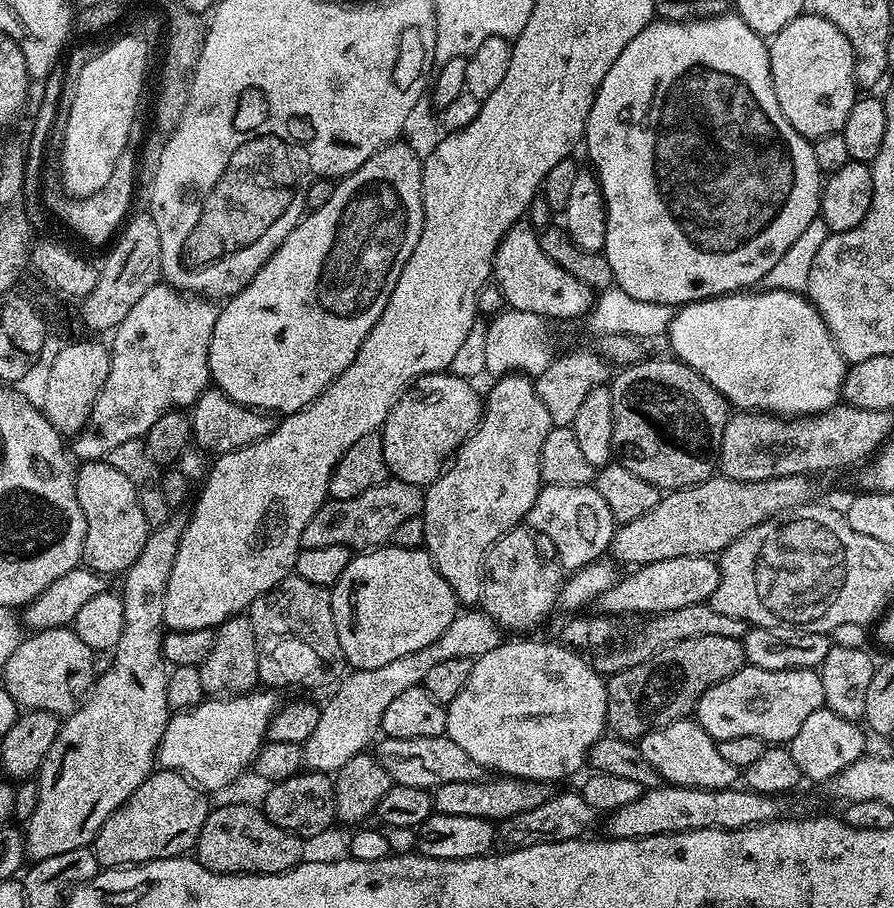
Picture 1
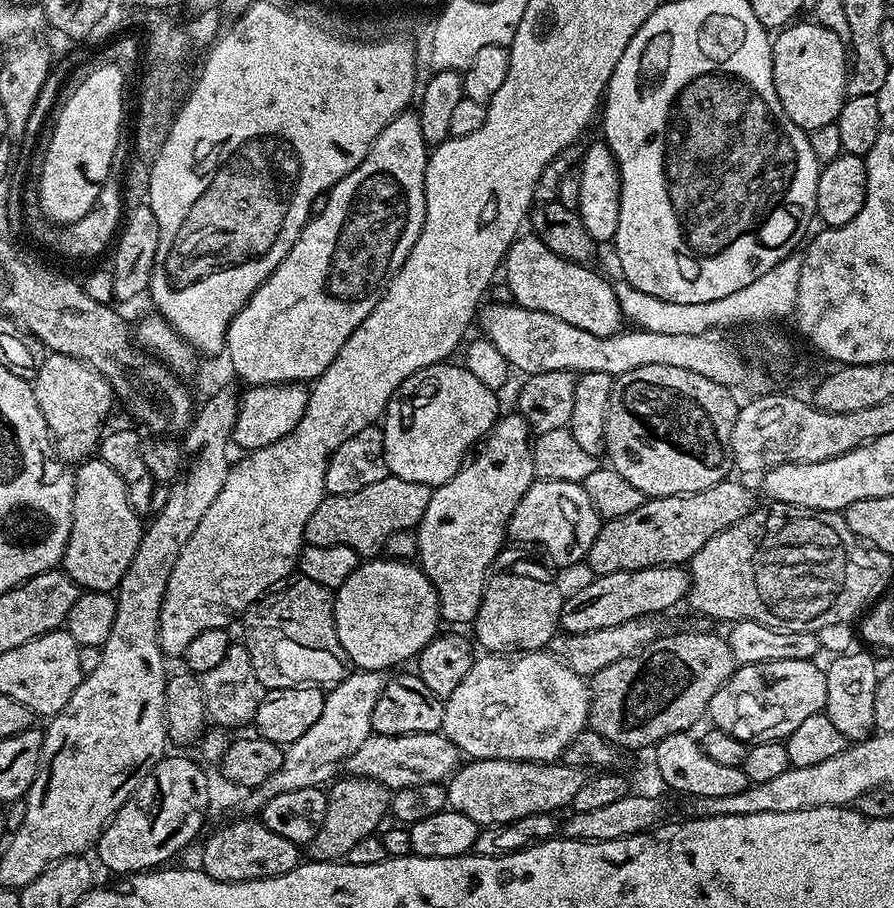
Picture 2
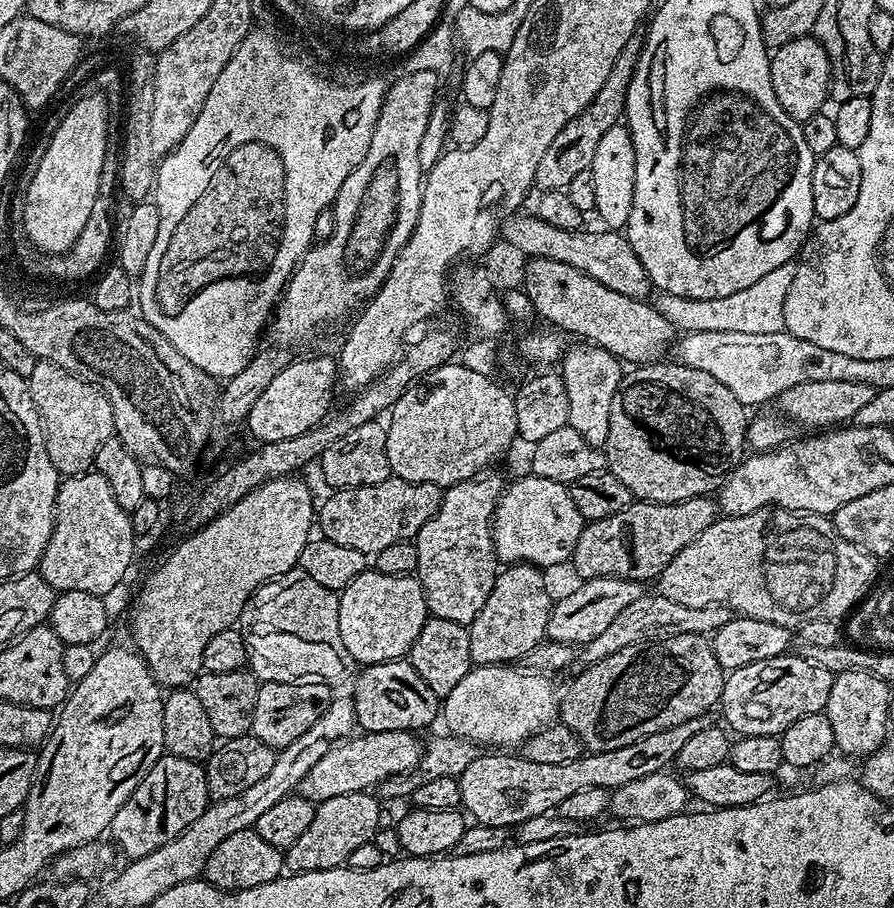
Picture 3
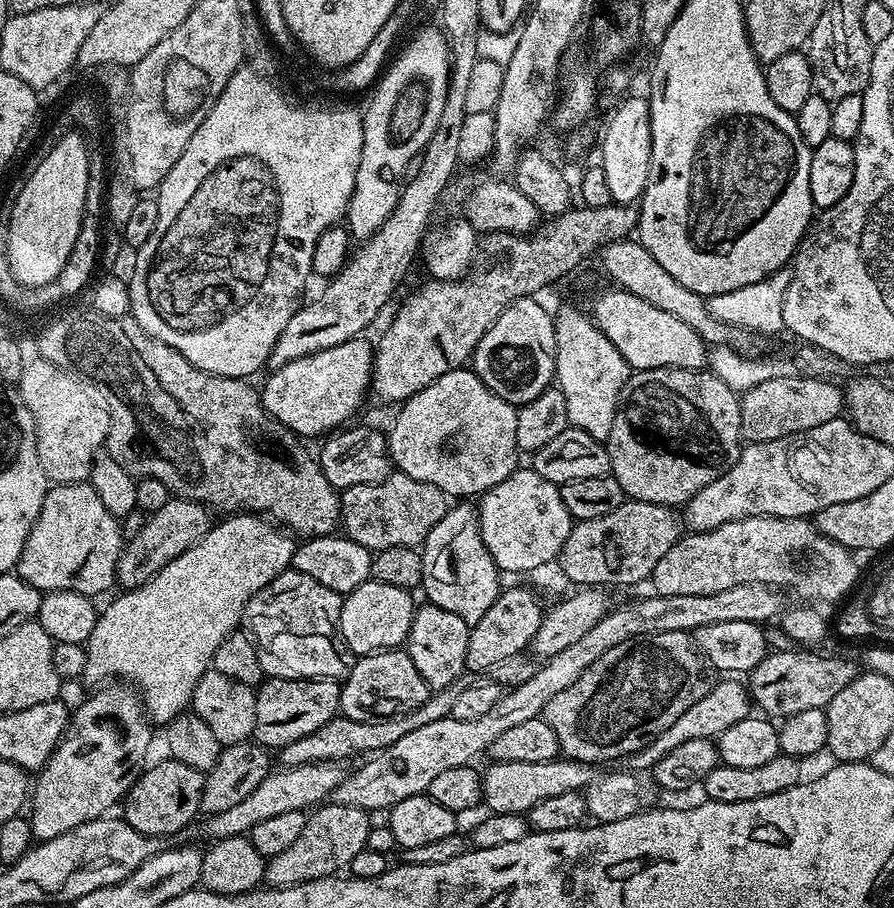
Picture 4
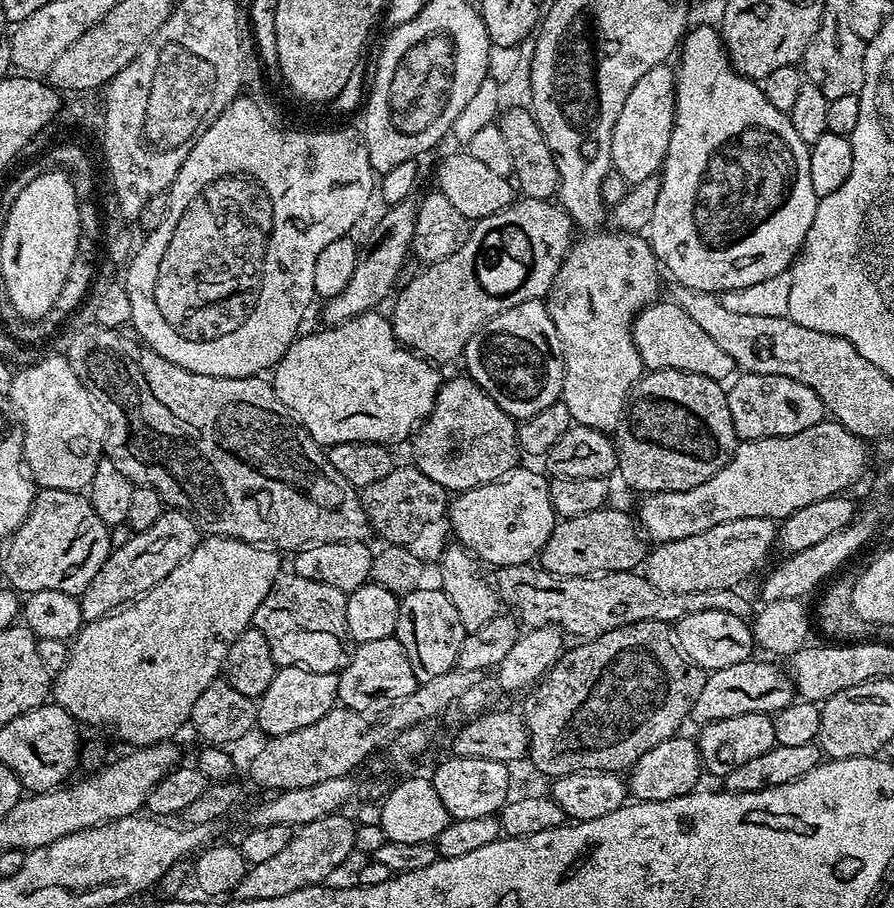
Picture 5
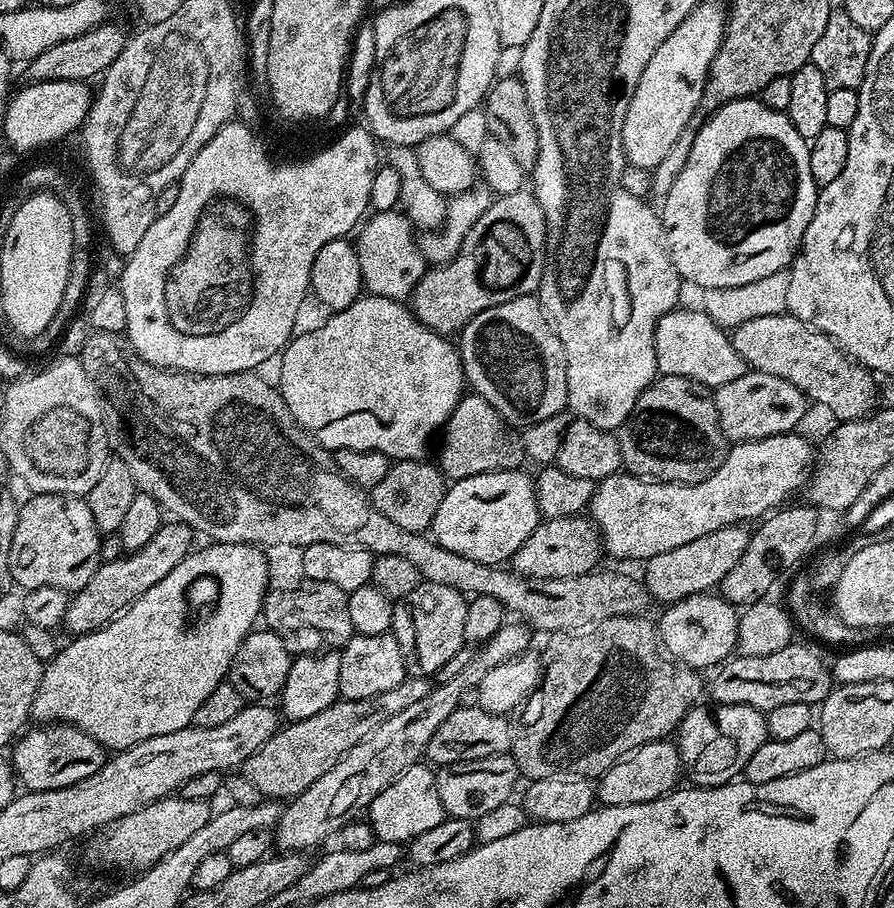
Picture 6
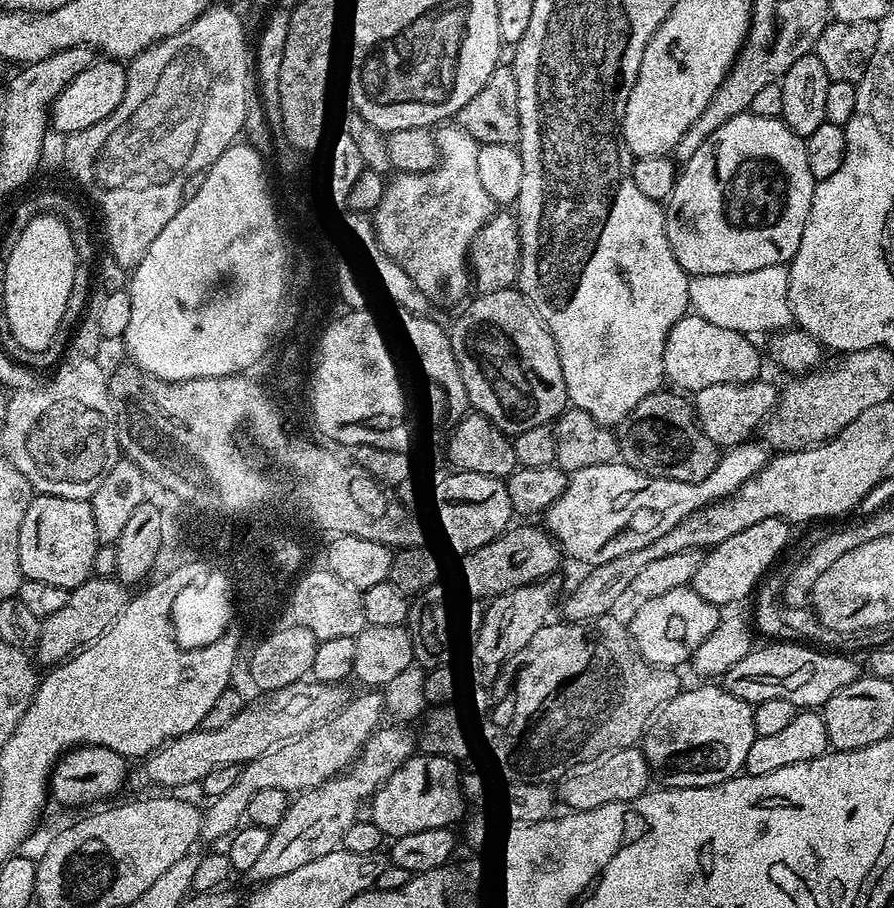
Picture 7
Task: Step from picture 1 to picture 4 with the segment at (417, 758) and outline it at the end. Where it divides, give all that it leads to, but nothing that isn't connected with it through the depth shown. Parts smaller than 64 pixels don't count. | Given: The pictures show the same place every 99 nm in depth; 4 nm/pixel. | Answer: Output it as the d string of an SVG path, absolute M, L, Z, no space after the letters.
M327 760L326 762L314 762L313 764L303 764L302 766L281 767L281 772L269 771L262 782L254 790L254 794L246 794L242 802L237 802L230 806L230 810L222 810L222 814L214 814L205 819L204 836L205 841L215 842L222 838L231 836L242 836L247 834L251 828L258 826L258 822L266 818L275 818L278 814L286 814L286 810L315 809L318 805L327 801L331 797L333 790L342 782L346 772L337 761Z

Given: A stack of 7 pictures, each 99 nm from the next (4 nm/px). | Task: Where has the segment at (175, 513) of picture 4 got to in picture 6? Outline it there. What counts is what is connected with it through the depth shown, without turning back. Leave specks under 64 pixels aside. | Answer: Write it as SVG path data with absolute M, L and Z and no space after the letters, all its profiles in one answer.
M164 522L150 542L146 542L140 551L124 554L116 561L101 563L96 573L69 599L68 609L64 615L63 627L72 631L73 637L85 636L87 632L106 626L115 616L125 612L135 600L150 586L162 582L178 562L188 557L193 551L193 532L187 525L179 522Z

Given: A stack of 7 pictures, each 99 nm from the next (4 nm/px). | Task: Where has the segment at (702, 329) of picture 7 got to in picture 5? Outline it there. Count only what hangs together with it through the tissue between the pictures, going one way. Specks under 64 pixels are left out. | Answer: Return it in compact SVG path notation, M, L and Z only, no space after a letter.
M653 302L647 308L642 308L632 321L632 341L645 369L669 368L702 374L711 380L727 381L734 372L730 354L726 354L726 350L722 350L722 346L718 346L718 342L714 342L714 338L710 338L710 334L706 334L706 330L702 330L702 326L698 326L690 314L686 314L686 310L674 302L660 303Z

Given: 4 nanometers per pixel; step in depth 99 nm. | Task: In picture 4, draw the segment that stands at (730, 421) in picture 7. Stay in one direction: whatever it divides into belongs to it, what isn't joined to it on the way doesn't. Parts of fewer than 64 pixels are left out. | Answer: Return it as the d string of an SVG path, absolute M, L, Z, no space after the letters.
M805 376L770 378L770 382L758 382L740 396L740 434L745 441L757 444L774 438L805 432L822 422L841 419L845 411L841 385L828 378L811 380Z

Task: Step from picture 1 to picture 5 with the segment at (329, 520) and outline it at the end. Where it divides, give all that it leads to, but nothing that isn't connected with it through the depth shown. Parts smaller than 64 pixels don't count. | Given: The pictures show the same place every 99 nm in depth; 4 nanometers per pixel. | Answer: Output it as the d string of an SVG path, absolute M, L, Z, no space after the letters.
M394 466L386 478L373 482L360 492L360 501L366 510L373 531L381 536L381 541L389 544L411 545L415 536L420 536L431 524L445 519L450 507L450 493L447 488L438 486L422 470L414 466L400 468Z

